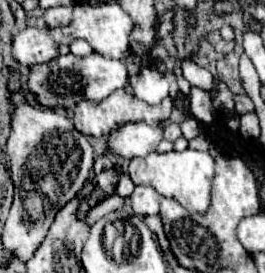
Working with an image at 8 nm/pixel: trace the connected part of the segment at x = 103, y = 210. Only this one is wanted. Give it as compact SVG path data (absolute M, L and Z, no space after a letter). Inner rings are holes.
M109 195L109 197L105 197L105 199L91 211L89 223L95 223L99 217L103 217L103 215L107 215L107 213L111 213L111 211L123 209L123 205L125 205L125 199L119 197L119 195Z

